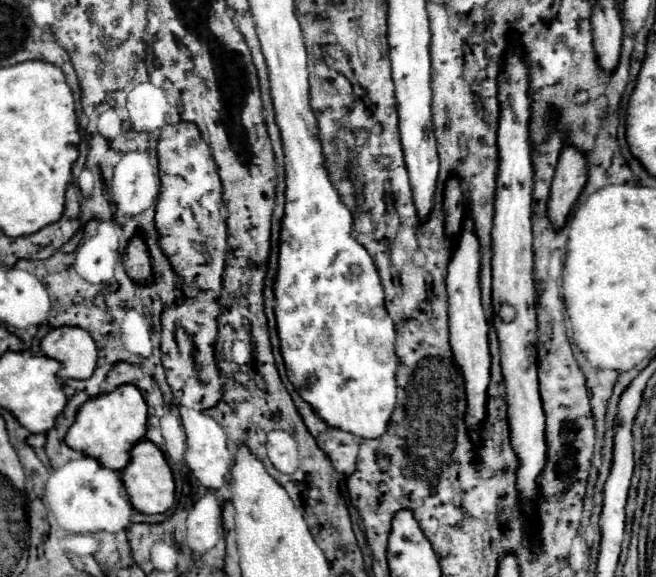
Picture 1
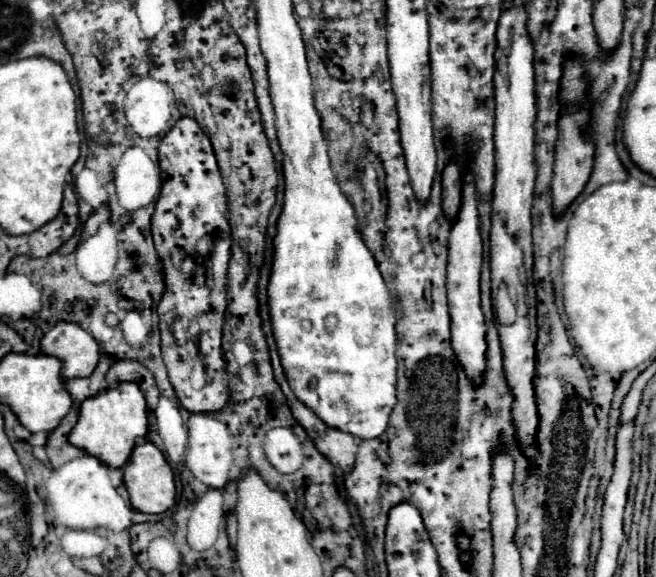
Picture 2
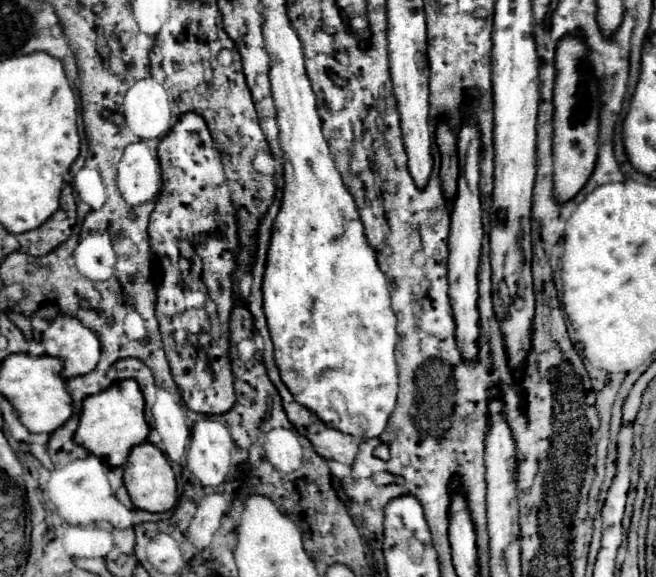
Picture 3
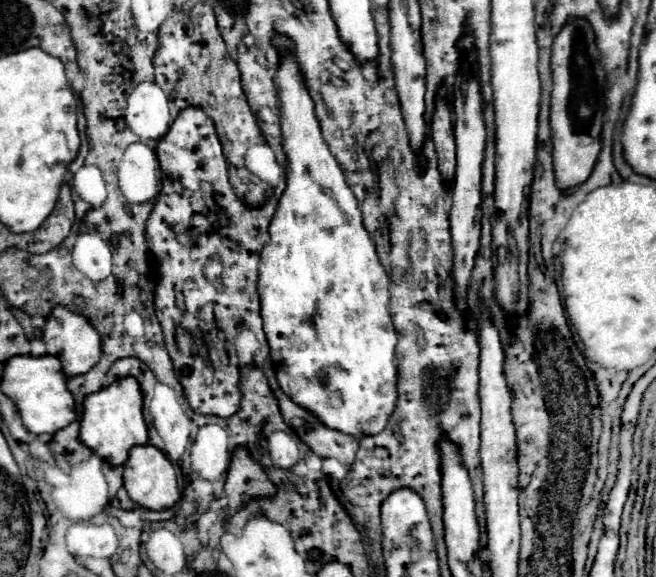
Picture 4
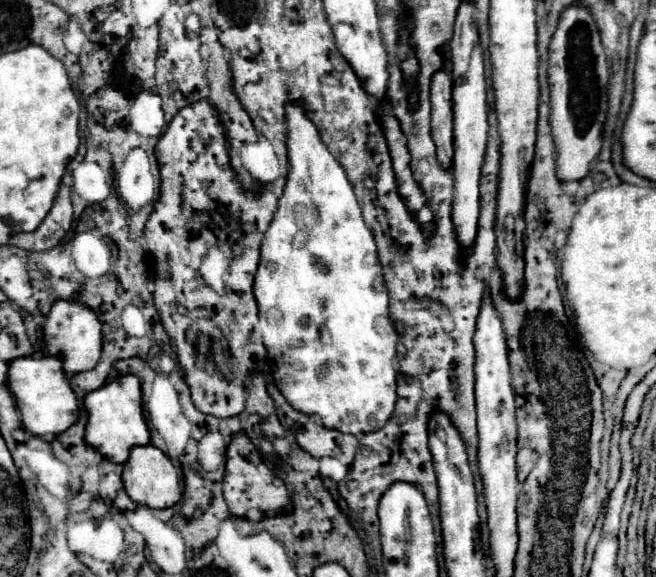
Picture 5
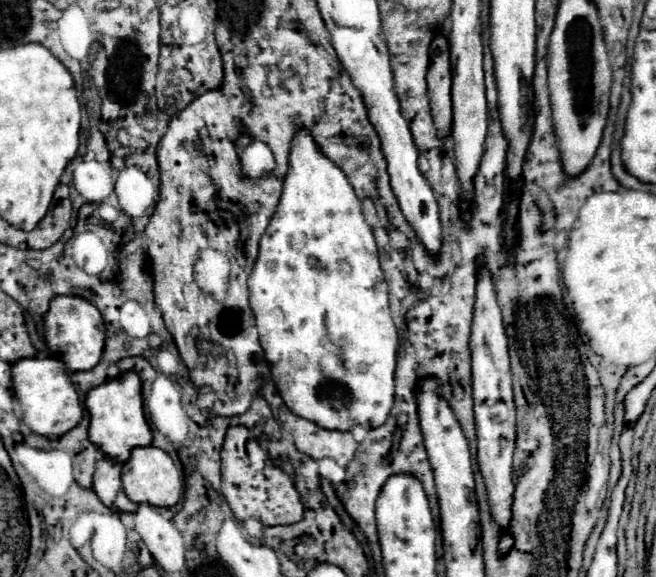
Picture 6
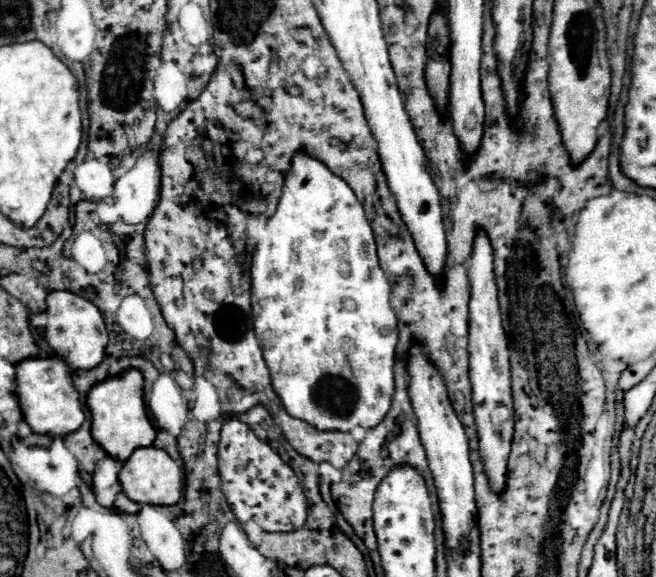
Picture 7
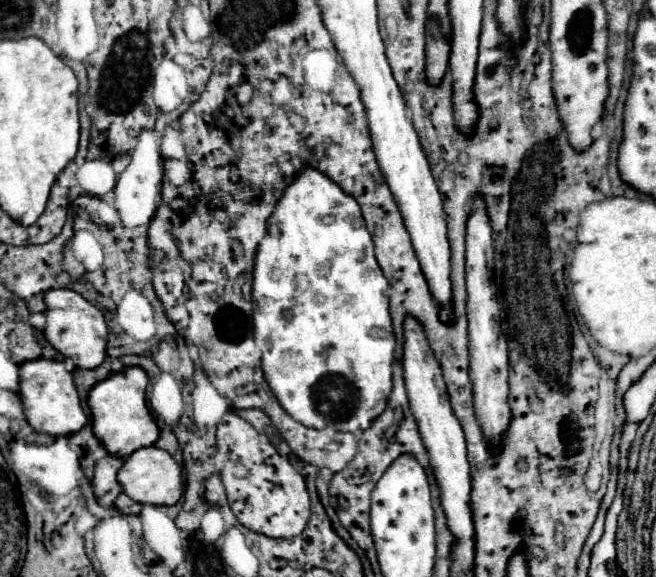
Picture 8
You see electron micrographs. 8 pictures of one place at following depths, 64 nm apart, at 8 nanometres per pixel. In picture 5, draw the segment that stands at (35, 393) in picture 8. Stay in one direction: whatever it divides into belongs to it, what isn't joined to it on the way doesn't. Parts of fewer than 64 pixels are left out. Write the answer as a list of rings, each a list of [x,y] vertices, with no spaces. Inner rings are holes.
[[[26,356],[12,360],[8,370],[8,388],[22,414],[22,426],[34,436],[58,436],[78,420],[78,400],[68,384],[68,374],[54,356]]]

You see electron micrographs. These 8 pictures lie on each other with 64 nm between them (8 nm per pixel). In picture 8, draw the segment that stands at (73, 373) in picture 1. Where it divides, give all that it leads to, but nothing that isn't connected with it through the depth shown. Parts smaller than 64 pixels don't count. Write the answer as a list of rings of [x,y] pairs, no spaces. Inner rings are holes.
[[[70,288],[48,290],[44,296],[44,302],[46,302],[46,312],[44,312],[46,314],[46,328],[44,328],[46,340],[60,354],[70,358],[76,364],[76,368],[100,366],[106,358],[106,338],[108,338],[104,314]]]

